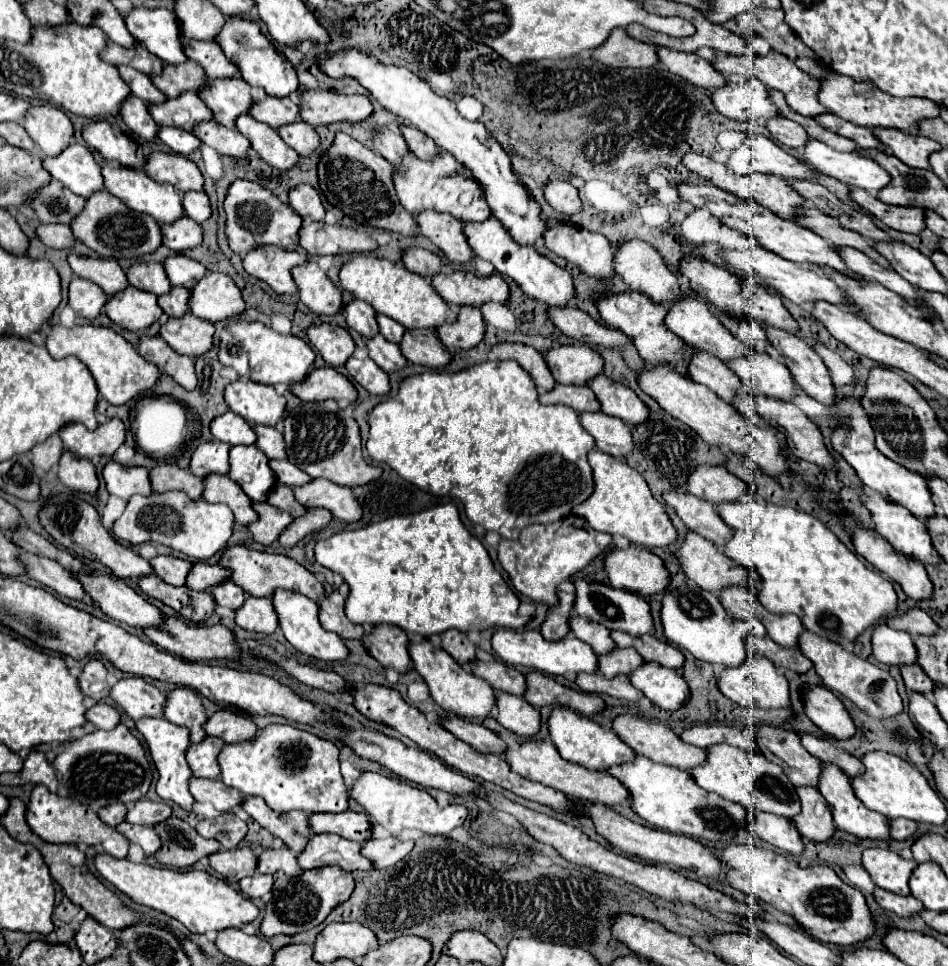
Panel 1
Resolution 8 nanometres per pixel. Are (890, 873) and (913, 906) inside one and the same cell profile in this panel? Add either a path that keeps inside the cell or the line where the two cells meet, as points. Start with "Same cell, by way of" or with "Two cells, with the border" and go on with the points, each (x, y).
Two cells, with the border (876, 887), (883, 888), (884, 890), (888, 890), (888, 892), (893, 892), (894, 894), (902, 896), (907, 896), (911, 893)

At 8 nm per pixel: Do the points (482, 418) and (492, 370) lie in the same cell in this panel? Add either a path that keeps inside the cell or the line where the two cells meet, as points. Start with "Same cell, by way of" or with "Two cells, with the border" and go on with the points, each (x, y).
Same cell, by way of (484, 414), (486, 387)

